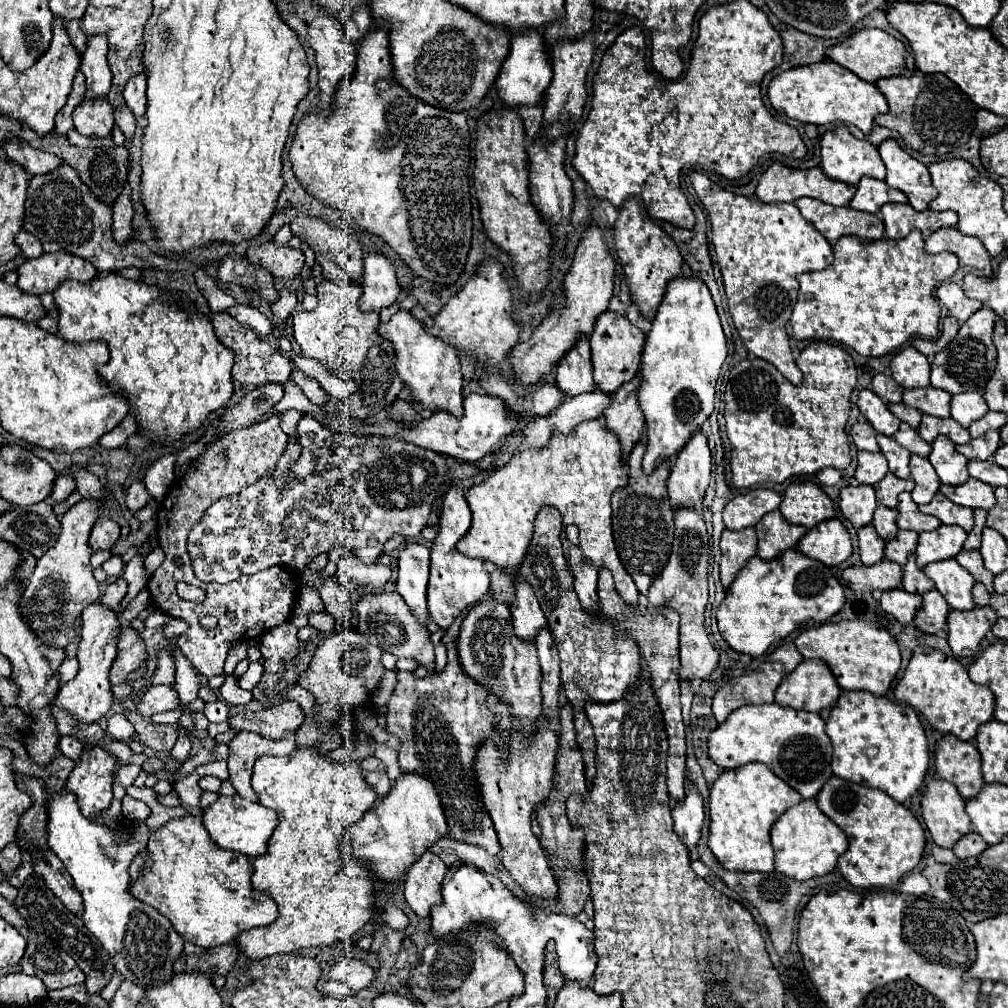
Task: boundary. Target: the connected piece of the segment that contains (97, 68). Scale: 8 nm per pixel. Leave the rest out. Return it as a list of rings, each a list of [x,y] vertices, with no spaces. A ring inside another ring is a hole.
[[[104,34],[88,36],[86,50],[82,54],[82,64],[80,64],[80,72],[86,76],[86,96],[88,98],[106,96],[110,90],[112,72],[110,72],[106,54],[108,54],[106,36]]]

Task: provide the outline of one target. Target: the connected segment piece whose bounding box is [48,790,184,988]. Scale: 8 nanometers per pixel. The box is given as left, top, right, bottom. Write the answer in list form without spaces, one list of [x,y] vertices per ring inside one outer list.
[[[66,790],[50,796],[48,818],[50,850],[64,862],[66,870],[74,878],[74,884],[84,898],[82,920],[110,954],[114,970],[124,976],[124,980],[130,980],[142,988],[166,984],[174,976],[174,962],[184,952],[184,940],[166,916],[158,914],[158,910],[146,906],[126,892],[130,882],[130,862],[146,846],[150,836],[146,824],[138,822],[128,834],[126,844],[116,846],[116,834],[112,834],[108,826],[98,826],[84,818],[84,814],[78,810],[74,792]]]

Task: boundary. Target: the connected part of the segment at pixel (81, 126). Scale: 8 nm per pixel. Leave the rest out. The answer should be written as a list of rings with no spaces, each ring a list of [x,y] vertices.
[[[100,98],[98,102],[82,102],[72,112],[74,128],[82,136],[108,136],[114,126],[114,112],[106,98]]]

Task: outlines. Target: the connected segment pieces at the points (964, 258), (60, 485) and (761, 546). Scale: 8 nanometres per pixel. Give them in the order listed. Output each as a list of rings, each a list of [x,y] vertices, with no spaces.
[[[958,228],[936,230],[926,240],[926,252],[930,252],[930,254],[952,252],[960,258],[962,264],[978,268],[986,278],[992,276],[990,254],[984,250],[982,242],[978,238],[972,238],[972,236],[964,236]]]
[[[58,476],[56,482],[54,482],[54,490],[52,490],[52,498],[54,500],[64,500],[70,496],[70,492],[76,488],[74,480],[70,476]]]
[[[780,510],[768,512],[754,526],[758,534],[758,556],[762,560],[772,560],[788,548],[796,548],[800,538],[806,534],[804,526],[796,526],[784,520]]]

